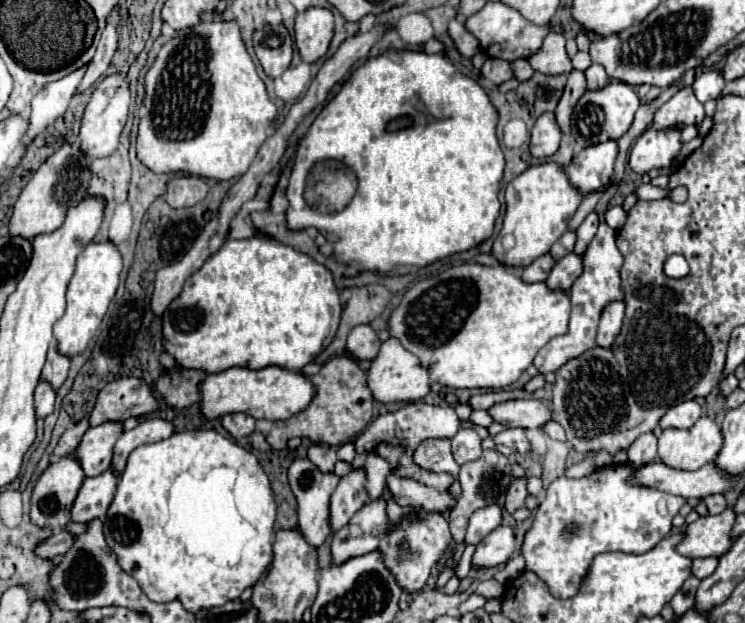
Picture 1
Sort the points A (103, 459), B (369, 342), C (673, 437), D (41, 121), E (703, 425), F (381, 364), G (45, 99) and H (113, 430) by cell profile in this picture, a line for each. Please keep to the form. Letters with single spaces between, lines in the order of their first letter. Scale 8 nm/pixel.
A H
B
C E
D G
F

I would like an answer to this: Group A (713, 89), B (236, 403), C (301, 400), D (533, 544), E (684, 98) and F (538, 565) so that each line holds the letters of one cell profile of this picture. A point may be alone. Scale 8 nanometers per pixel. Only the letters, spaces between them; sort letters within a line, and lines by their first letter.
A
B C
D F
E

